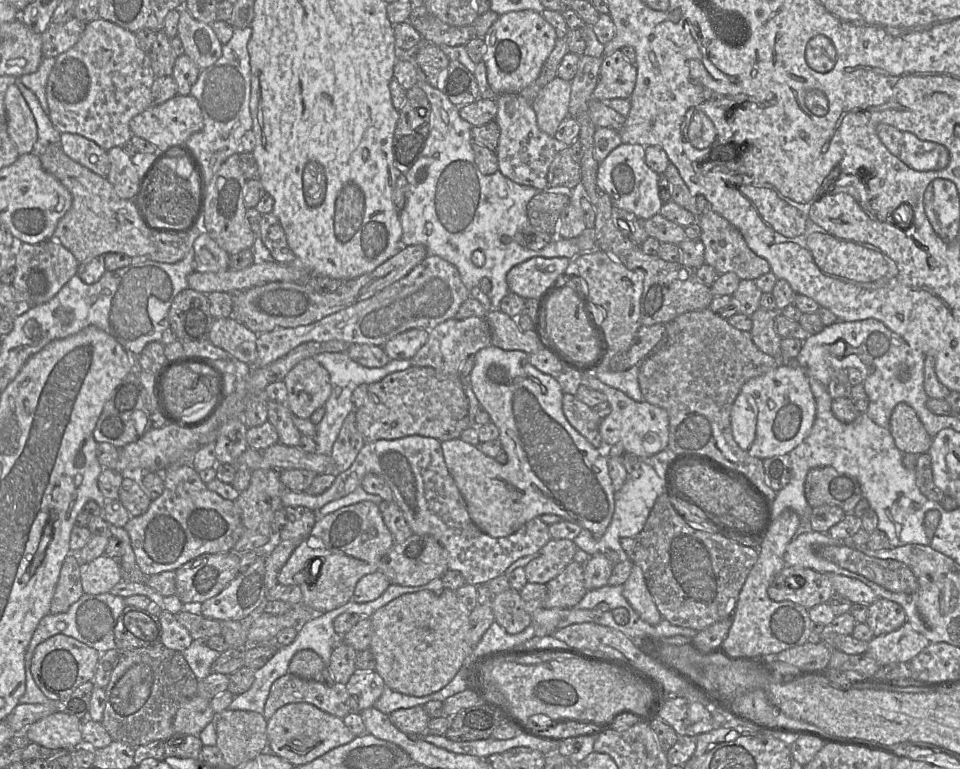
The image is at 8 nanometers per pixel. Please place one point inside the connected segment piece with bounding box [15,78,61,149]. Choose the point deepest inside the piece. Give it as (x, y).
(47, 134)

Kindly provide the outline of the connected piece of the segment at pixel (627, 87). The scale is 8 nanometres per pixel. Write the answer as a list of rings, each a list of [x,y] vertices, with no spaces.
[[[620,50],[605,57],[600,67],[599,80],[593,92],[593,99],[630,99],[637,78],[637,68]]]

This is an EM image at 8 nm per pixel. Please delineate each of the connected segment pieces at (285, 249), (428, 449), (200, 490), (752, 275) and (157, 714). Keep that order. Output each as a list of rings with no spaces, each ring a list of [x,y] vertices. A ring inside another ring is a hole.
[[[272,212],[262,215],[260,236],[274,261],[280,264],[296,263],[296,256],[288,245],[285,232],[278,218]]]
[[[420,435],[365,443],[351,466],[346,471],[338,473],[333,484],[326,491],[319,495],[311,495],[306,491],[295,492],[285,489],[282,494],[282,506],[283,508],[301,506],[319,511],[327,503],[352,493],[362,484],[363,478],[369,473],[378,475],[389,485],[394,494],[394,501],[403,512],[413,534],[433,536],[447,552],[449,569],[459,571],[468,584],[483,584],[503,575],[505,570],[517,559],[539,552],[552,539],[549,525],[545,524],[539,517],[529,520],[516,532],[505,537],[491,537],[480,531],[470,519],[466,503],[446,467],[441,442]]]
[[[192,465],[171,467],[163,472],[164,490],[153,500],[147,511],[131,517],[123,527],[130,539],[135,553],[136,562],[146,576],[165,571],[176,571],[188,561],[203,555],[230,552],[242,534],[242,522],[235,501],[227,500],[211,491]]]
[[[709,210],[698,217],[698,223],[702,229],[700,239],[705,246],[705,263],[719,274],[733,272],[741,280],[756,280],[771,271],[770,263],[756,254],[748,246],[741,231],[720,214]]]
[[[161,642],[144,648],[121,652],[105,688],[106,706],[102,725],[113,741],[133,748],[175,735],[173,719],[177,710],[197,695],[198,679],[182,652],[169,649]]]

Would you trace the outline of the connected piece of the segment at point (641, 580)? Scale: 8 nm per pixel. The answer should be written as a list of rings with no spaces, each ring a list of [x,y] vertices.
[[[636,564],[623,584],[623,595],[642,620],[650,625],[660,623],[662,616],[648,590],[643,571]]]

